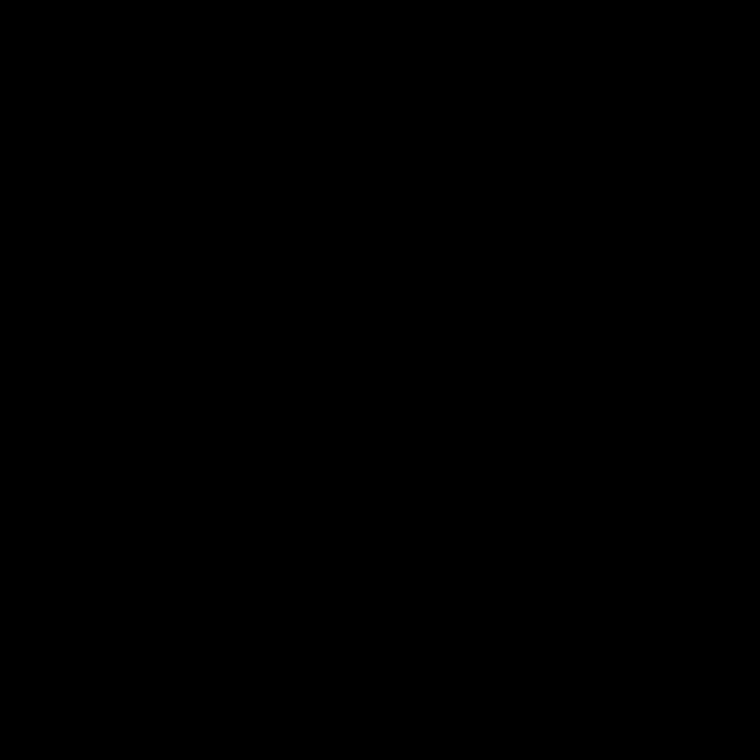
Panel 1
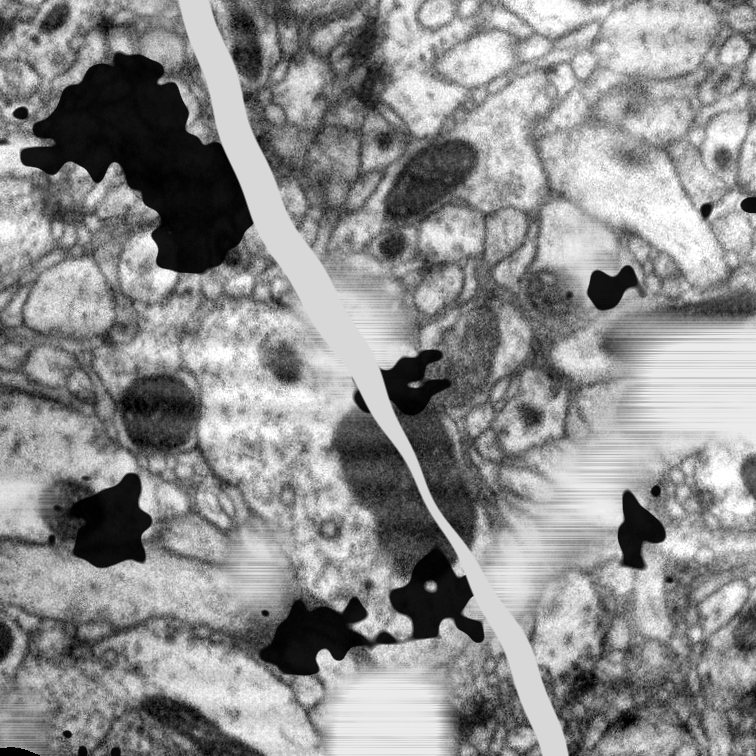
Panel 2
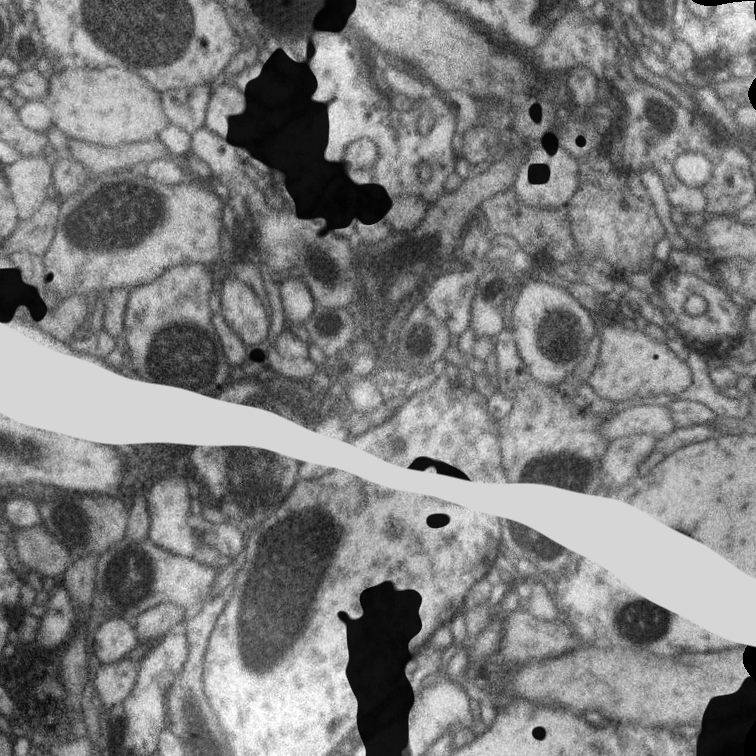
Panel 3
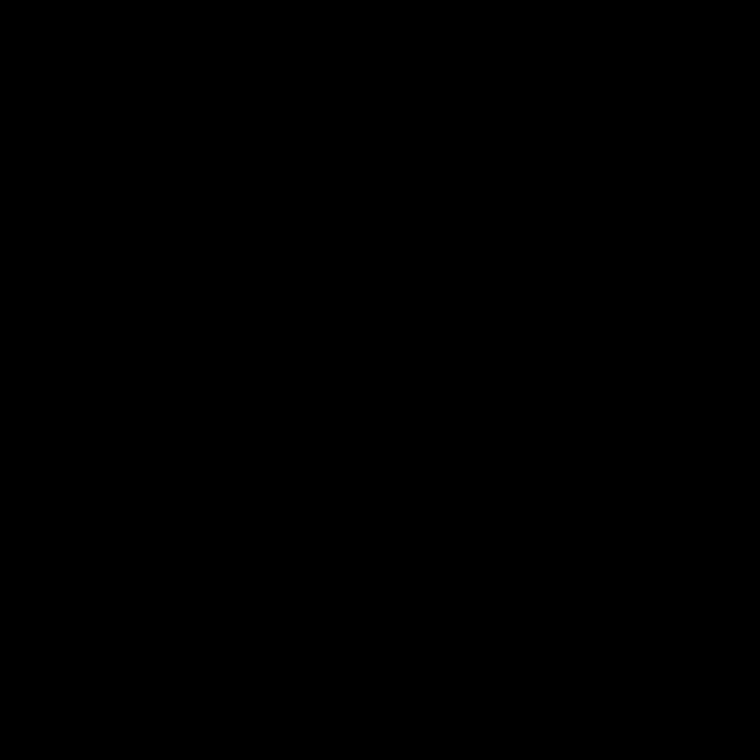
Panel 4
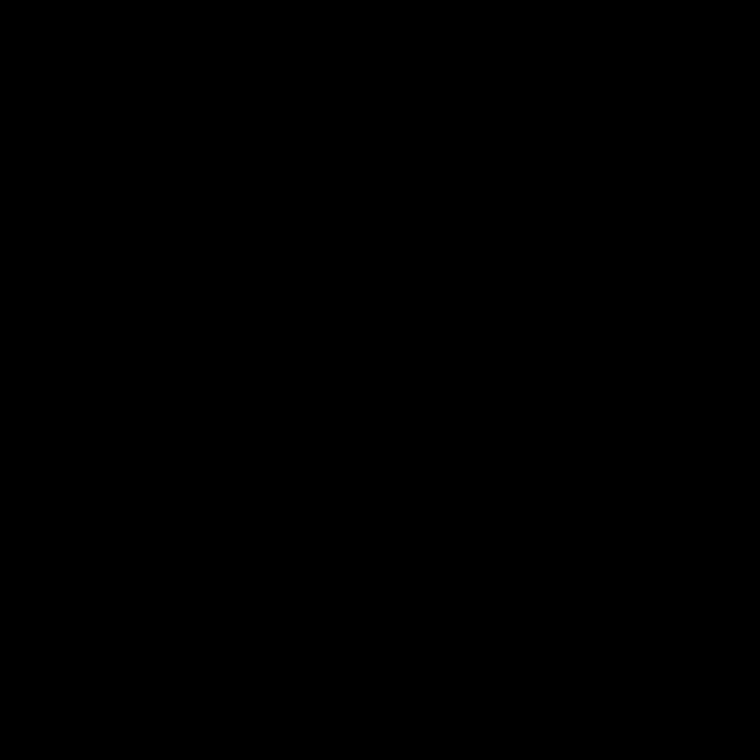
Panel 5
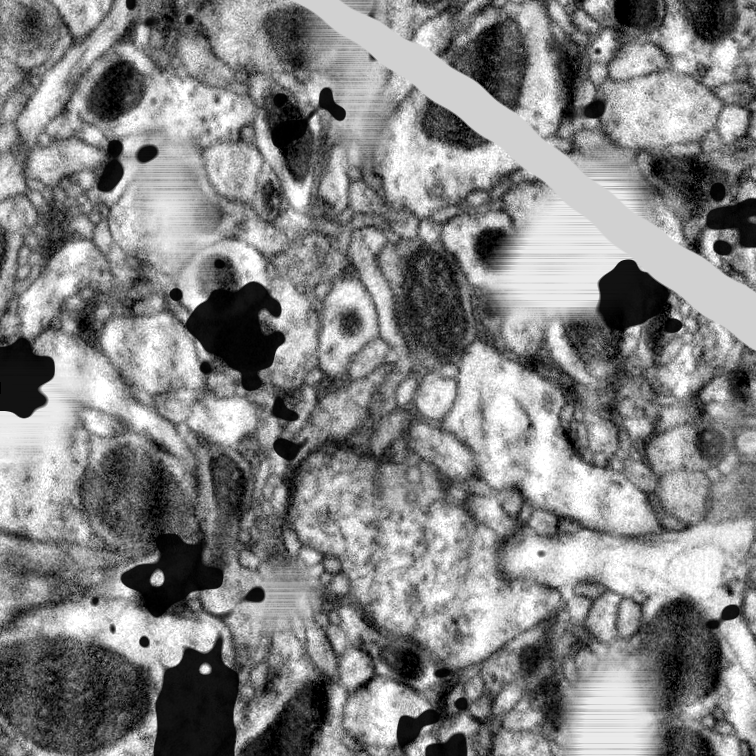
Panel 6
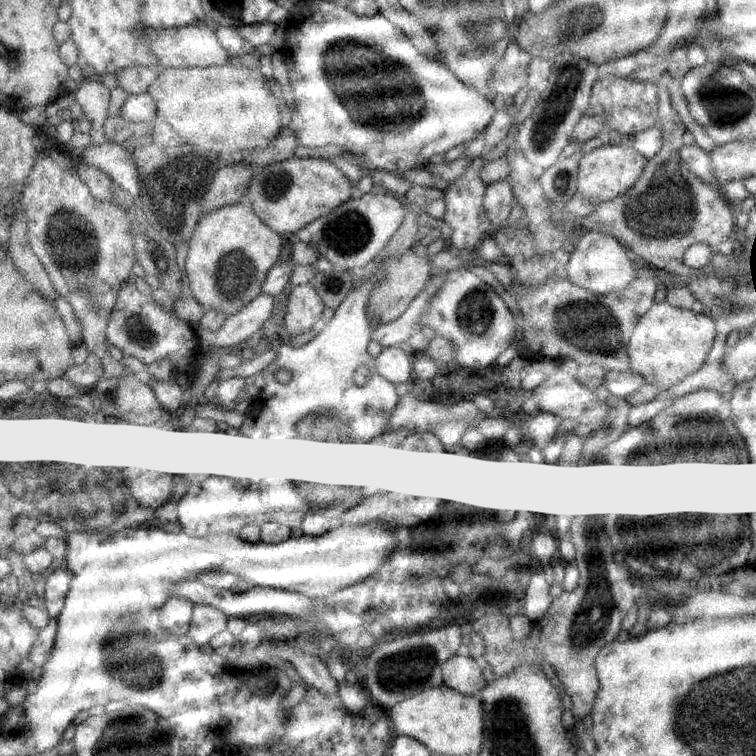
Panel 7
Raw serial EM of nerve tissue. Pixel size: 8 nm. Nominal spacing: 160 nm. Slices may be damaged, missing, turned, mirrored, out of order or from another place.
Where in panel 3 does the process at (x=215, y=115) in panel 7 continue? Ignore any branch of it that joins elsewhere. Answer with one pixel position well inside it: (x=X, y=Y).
(x=109, y=107)

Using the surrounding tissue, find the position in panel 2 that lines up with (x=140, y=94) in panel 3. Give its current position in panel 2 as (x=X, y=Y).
(x=607, y=31)

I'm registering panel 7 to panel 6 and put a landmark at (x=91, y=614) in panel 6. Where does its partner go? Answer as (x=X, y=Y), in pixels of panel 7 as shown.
(x=720, y=640)

